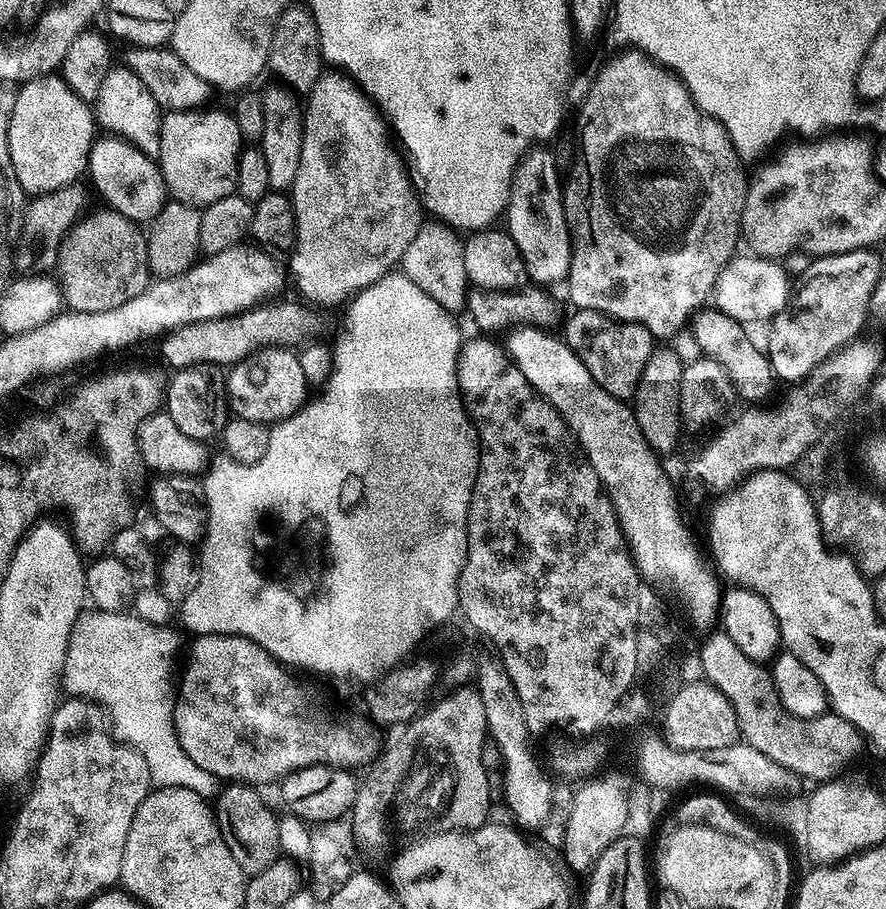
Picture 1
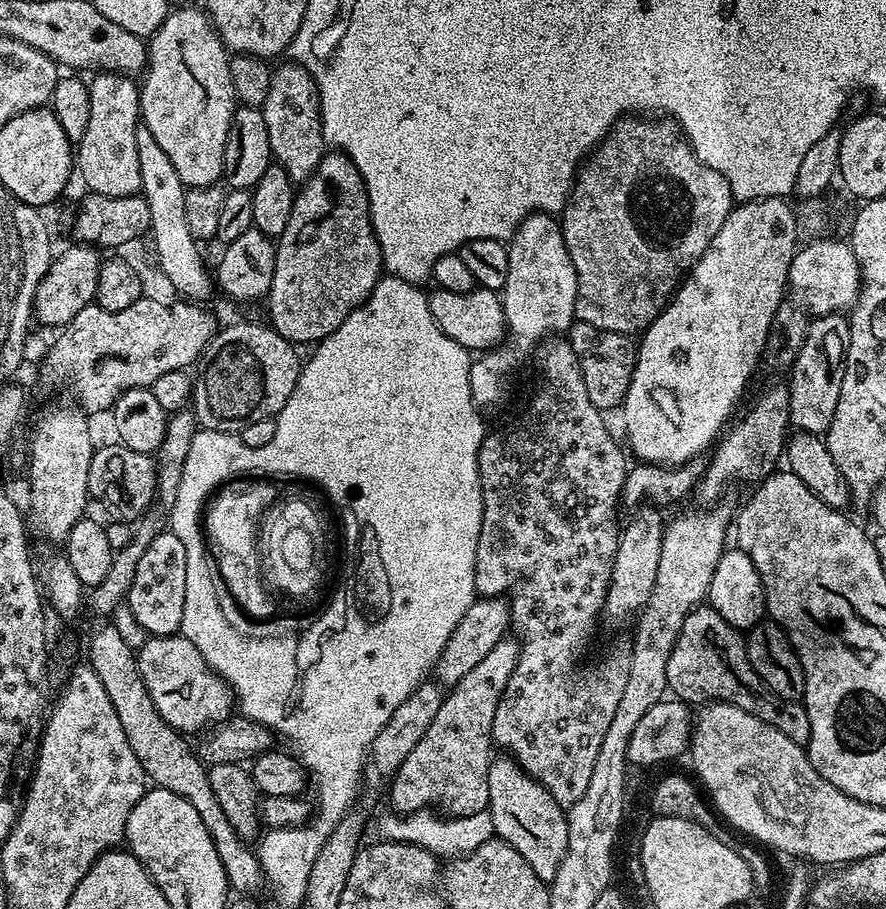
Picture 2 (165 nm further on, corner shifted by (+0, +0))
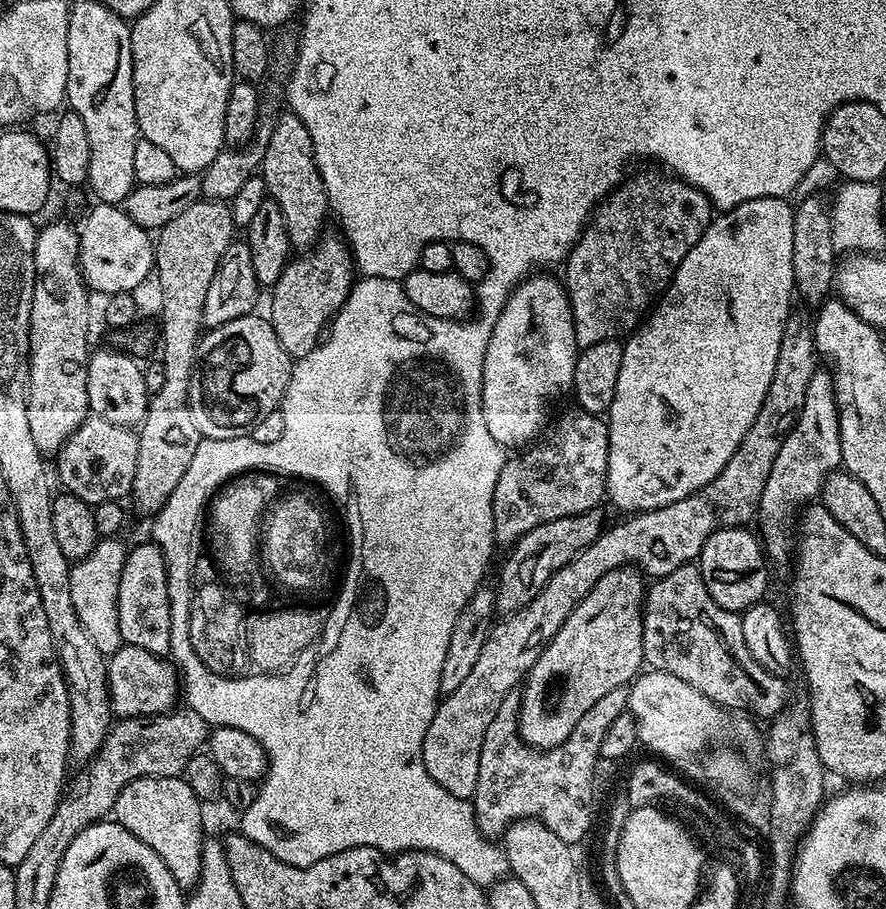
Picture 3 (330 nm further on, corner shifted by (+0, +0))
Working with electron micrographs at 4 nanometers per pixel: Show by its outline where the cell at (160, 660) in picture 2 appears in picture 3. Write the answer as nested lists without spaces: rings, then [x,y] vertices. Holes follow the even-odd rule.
[[[130,644],[121,646],[113,656],[107,657],[107,661],[108,701],[117,717],[157,716],[172,711],[178,700],[178,669],[175,663]]]

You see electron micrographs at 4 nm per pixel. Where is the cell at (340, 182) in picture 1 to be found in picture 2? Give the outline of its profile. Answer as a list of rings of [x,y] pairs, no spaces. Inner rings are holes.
[[[332,150],[320,159],[315,174],[297,191],[290,223],[275,241],[275,246],[276,269],[266,297],[268,312],[272,315],[271,327],[282,334],[282,338],[292,341],[293,345],[315,345],[338,330],[345,318],[368,299],[382,278],[380,247],[372,229],[368,191],[354,162],[350,162],[343,152]]]

